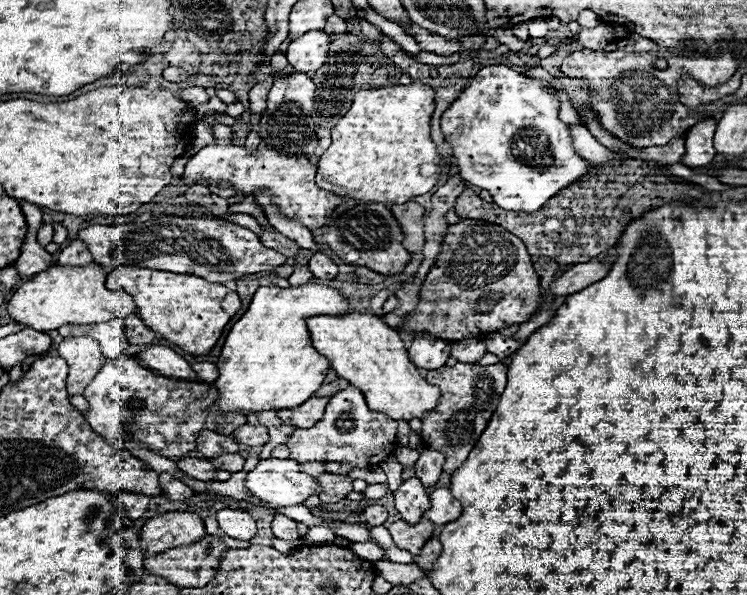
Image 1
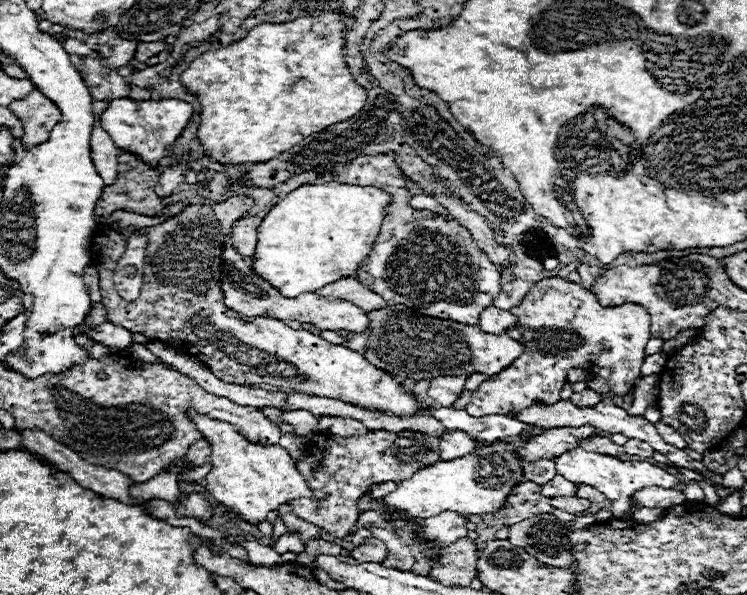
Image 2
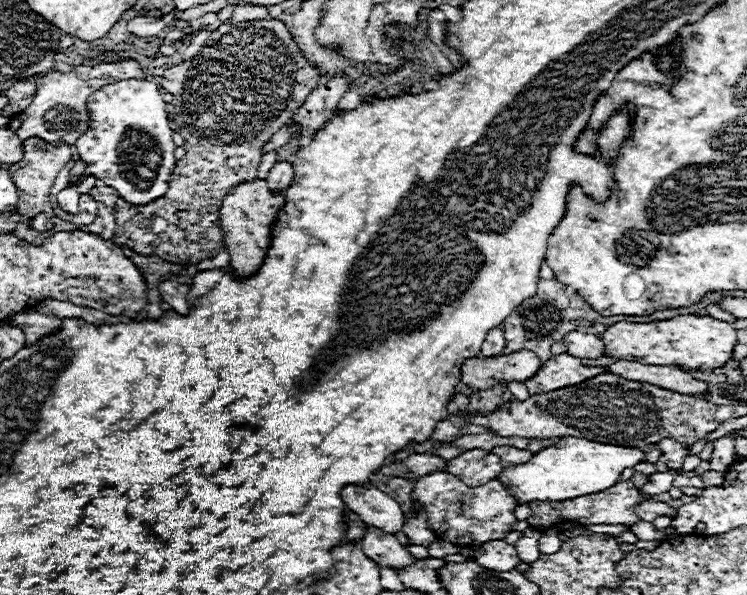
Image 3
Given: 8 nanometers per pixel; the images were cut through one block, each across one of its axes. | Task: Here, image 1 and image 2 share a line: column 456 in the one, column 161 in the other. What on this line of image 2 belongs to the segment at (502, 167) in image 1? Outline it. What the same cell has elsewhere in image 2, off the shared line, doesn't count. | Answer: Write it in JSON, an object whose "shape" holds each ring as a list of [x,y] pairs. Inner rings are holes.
{"shape":[[[118,98],[108,104],[102,112],[102,128],[110,134],[114,146],[118,150],[126,150],[142,158],[142,162],[158,168],[162,158],[166,156],[166,148],[176,142],[176,138],[184,132],[190,118],[194,114],[194,106],[176,100],[176,98],[158,98],[158,100],[132,100],[132,98]]]}

